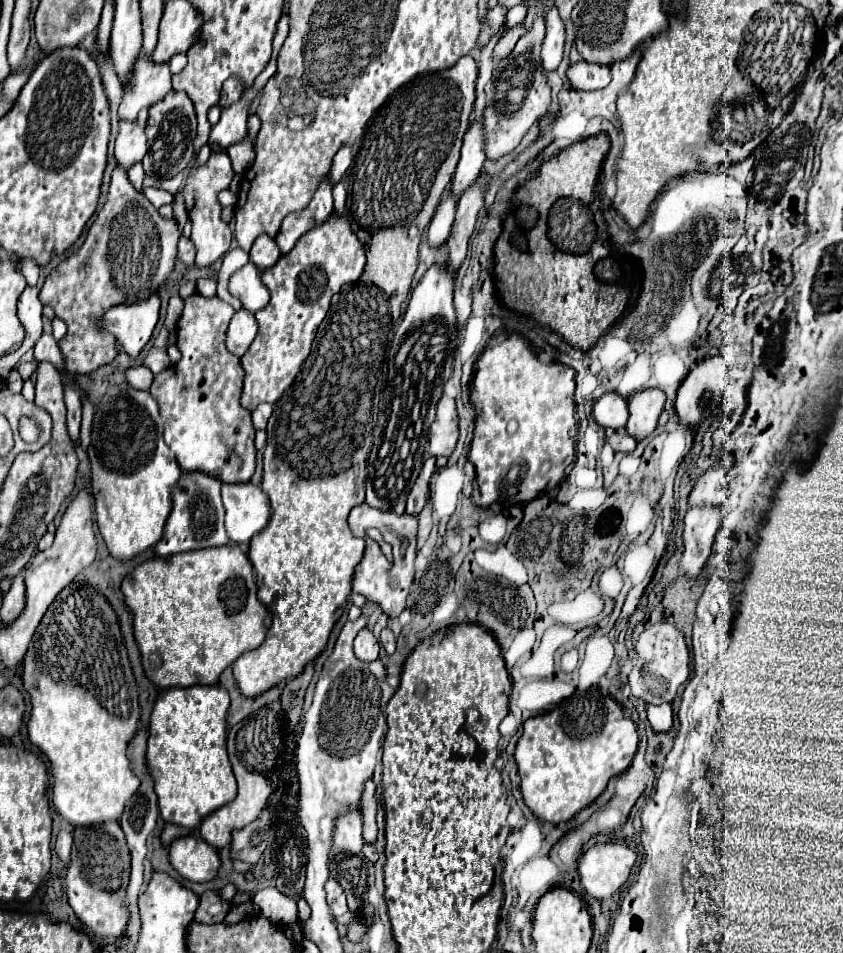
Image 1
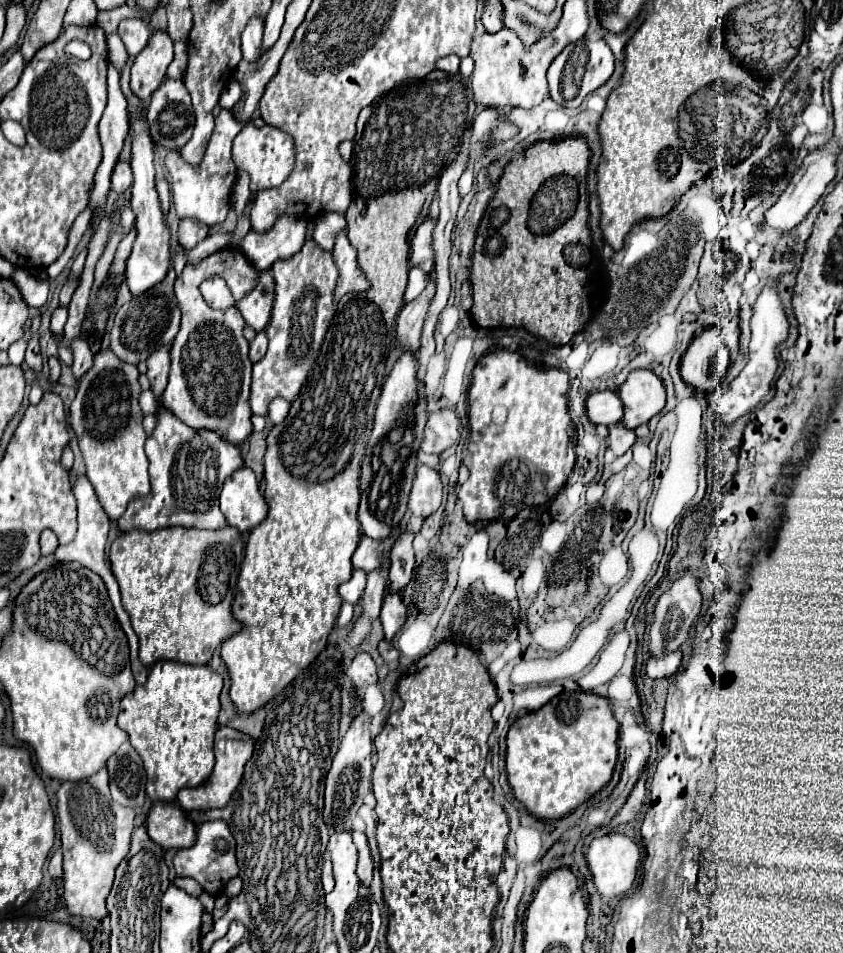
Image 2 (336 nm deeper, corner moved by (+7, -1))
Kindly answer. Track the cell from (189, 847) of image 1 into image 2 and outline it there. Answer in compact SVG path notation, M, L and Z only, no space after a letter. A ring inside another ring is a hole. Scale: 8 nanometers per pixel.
M153 803L145 825L149 837L163 849L183 849L195 843L193 821L173 803Z

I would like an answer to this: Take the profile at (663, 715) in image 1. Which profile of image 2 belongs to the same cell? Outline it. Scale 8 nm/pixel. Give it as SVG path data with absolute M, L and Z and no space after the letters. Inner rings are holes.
M671 651L665 653L661 657L649 657L647 661L647 675L653 679L661 679L661 677L671 677L681 663L681 651Z

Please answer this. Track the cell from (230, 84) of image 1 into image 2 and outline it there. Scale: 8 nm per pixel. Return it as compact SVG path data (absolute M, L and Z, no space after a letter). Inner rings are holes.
M251 17L243 35L241 35L241 49L243 49L243 59L247 61L257 61L259 59L259 41L263 37L263 17Z

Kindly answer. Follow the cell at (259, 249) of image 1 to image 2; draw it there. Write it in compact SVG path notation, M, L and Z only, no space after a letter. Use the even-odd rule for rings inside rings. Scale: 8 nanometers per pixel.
M283 215L269 231L249 231L241 241L241 251L259 271L271 269L279 259L293 257L301 251L307 235L307 219L297 215Z

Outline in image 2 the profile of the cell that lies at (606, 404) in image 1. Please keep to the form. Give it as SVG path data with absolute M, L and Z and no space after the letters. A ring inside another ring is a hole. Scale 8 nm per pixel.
M595 391L587 397L587 417L595 425L615 425L623 417L623 403L615 391Z

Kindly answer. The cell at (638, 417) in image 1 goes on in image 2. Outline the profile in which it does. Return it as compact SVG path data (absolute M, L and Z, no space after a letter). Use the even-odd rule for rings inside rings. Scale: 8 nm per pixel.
M635 369L627 375L627 381L617 389L623 405L625 405L625 415L621 419L621 423L627 427L627 429L635 429L643 423L647 423L653 415L657 415L663 407L665 407L665 385L663 381L651 371L651 369Z

